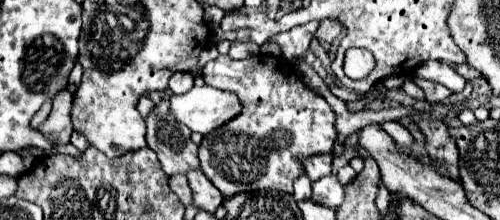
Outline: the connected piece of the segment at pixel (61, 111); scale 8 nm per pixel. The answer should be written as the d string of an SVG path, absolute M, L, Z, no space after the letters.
M62 89L60 93L56 93L56 97L52 99L52 111L48 119L40 125L40 131L56 143L68 143L74 131L70 121L70 105L72 105L70 101L72 101L72 95L68 89Z

